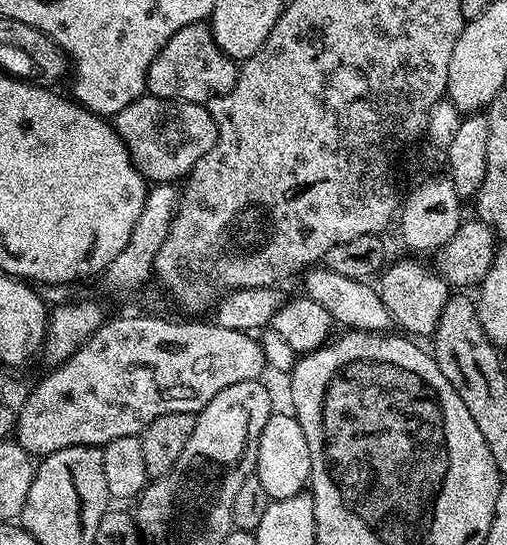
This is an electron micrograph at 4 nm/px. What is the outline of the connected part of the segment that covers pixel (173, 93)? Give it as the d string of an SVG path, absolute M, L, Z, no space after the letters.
M196 21L179 31L175 31L175 35L171 35L171 39L167 39L167 43L163 43L159 55L155 55L155 59L147 71L145 88L150 97L162 97L168 101L207 103L213 97L221 97L227 91L231 91L231 87L235 87L238 68L238 62L233 61L215 43L213 31L208 24L205 21Z

